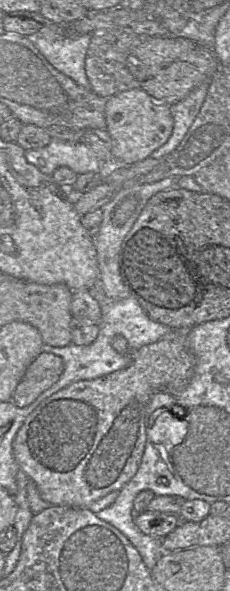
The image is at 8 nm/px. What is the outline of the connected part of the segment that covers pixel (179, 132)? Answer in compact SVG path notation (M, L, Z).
M205 81L194 88L183 100L170 106L174 125L169 139L150 155L153 159L159 159L171 153L180 144L205 100L210 81Z

